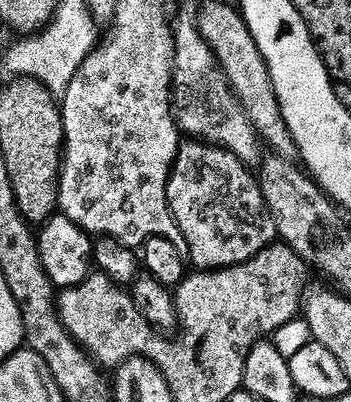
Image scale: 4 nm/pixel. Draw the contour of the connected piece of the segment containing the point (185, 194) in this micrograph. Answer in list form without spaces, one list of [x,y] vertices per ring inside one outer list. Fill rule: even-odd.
[[[201,140],[179,141],[178,151],[170,166],[166,199],[180,233],[184,235],[184,240],[188,240],[185,257],[191,267],[199,270],[219,270],[225,266],[240,264],[256,256],[260,248],[275,241],[274,221],[268,212],[268,204],[264,204],[257,177],[250,169],[247,163],[225,150],[223,146],[213,146],[210,142]]]

